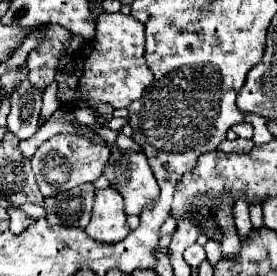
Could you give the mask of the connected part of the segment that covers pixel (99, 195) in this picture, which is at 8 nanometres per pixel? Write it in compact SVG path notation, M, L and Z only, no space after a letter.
M108 187L96 191L92 219L86 227L86 233L102 243L122 241L130 233L130 227L126 225L122 195L116 189Z

